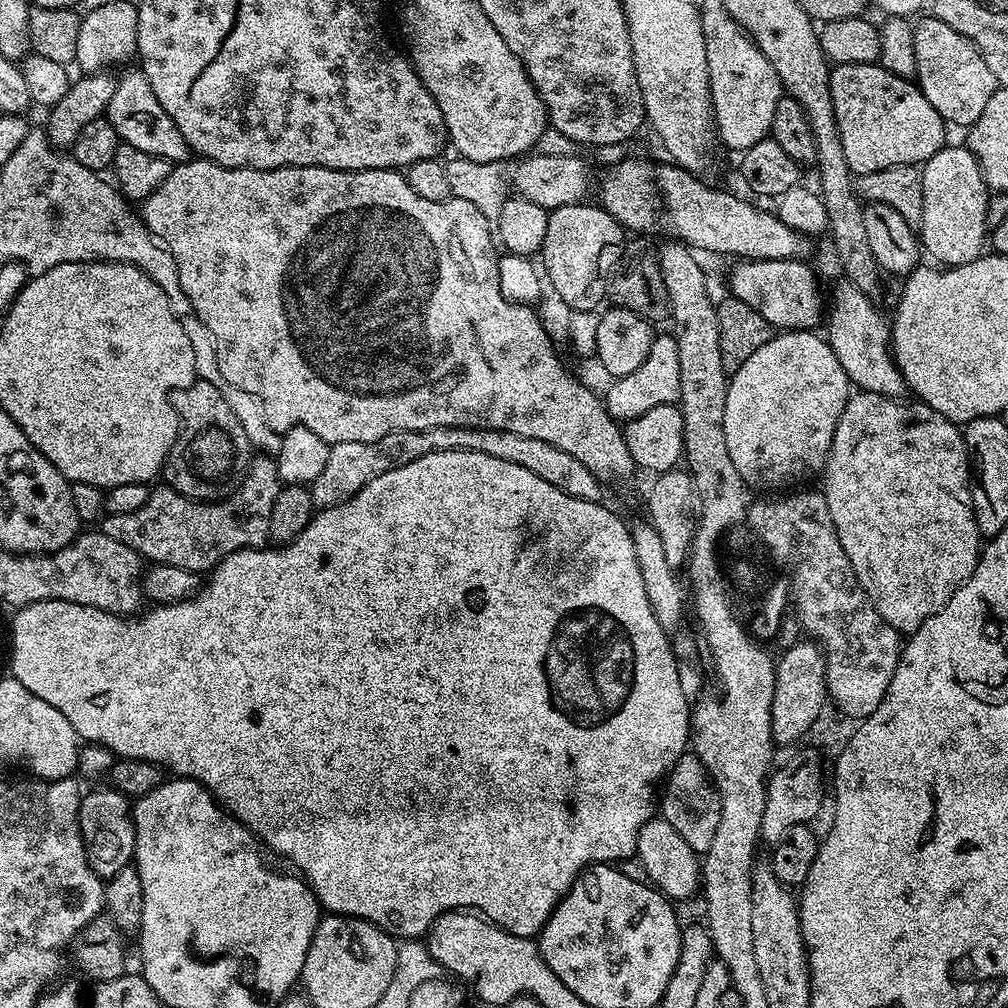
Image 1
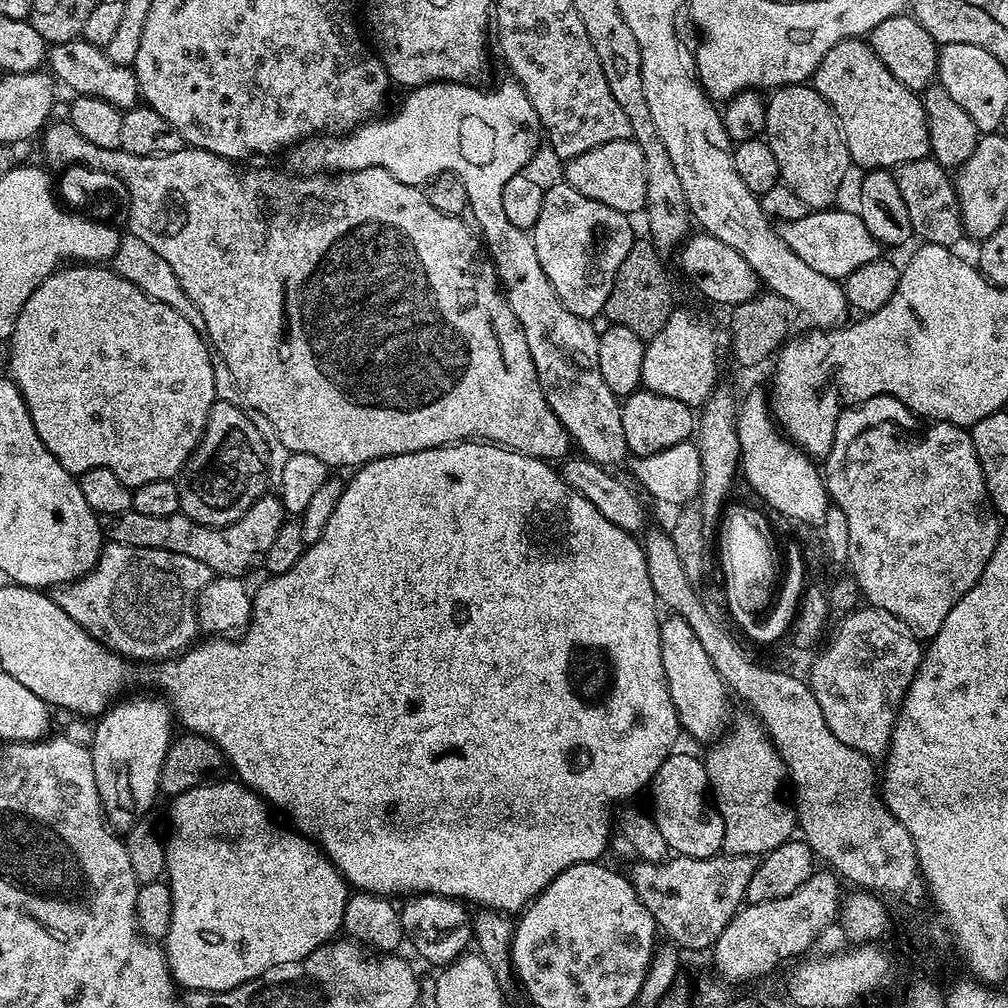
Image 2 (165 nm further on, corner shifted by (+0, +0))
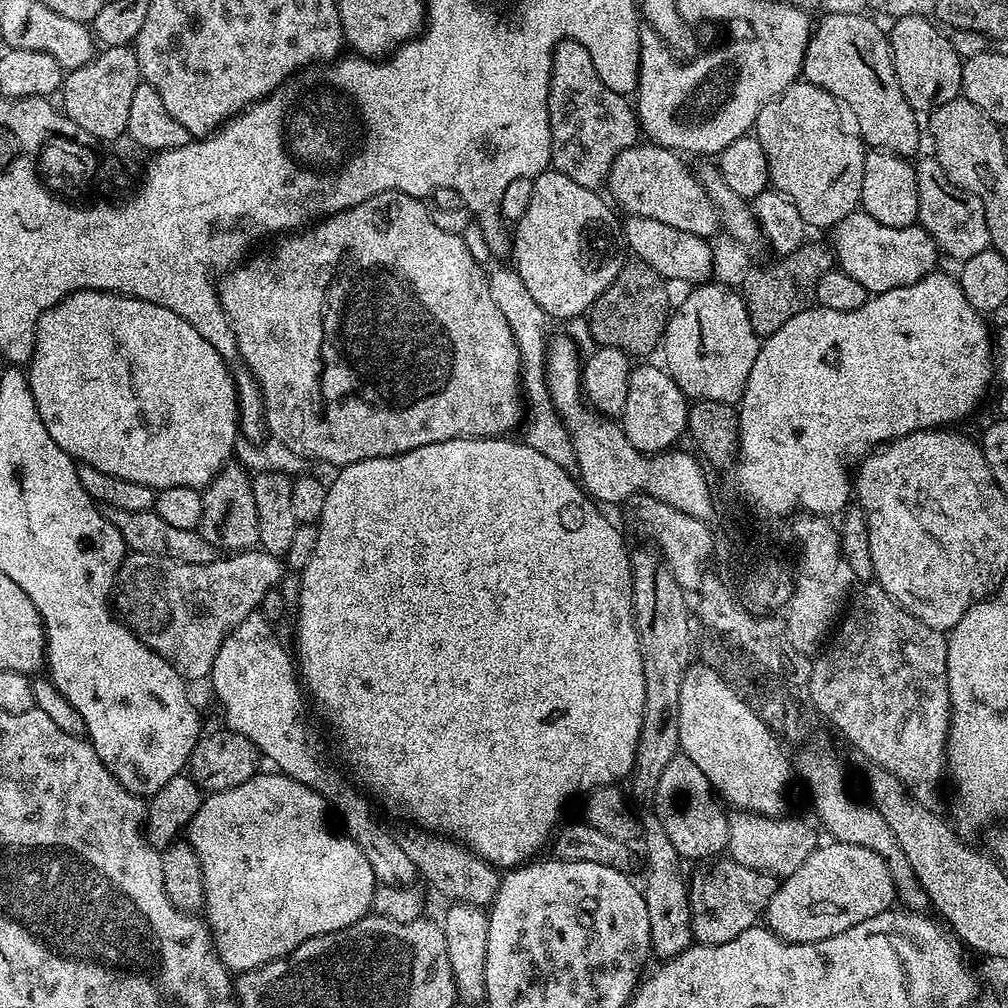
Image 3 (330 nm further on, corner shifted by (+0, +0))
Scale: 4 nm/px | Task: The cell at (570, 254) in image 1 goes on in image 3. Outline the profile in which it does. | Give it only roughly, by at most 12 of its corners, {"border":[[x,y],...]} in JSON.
{"border":[[532,180],[510,256],[545,316],[583,317],[624,265],[613,205]]}

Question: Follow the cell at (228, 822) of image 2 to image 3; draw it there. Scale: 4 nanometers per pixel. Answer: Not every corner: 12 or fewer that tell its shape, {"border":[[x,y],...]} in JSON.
{"border":[[279,770],[186,829],[233,973],[372,912],[377,879]]}

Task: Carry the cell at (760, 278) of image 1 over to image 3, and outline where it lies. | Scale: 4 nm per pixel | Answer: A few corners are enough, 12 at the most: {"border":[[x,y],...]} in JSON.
{"border":[[628,216],[622,239],[665,281],[713,275],[705,237]]}

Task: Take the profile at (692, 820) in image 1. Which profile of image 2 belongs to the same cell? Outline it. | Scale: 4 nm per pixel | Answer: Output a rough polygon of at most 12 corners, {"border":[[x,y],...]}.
{"border":[[673,751],[650,785],[677,856],[721,855],[724,823],[703,759]]}

